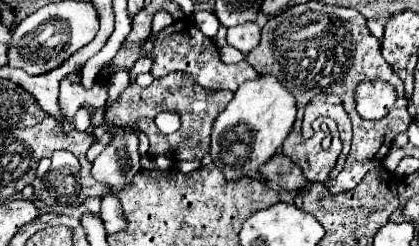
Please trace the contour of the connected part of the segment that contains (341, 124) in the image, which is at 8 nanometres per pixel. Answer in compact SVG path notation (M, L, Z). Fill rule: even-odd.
M320 93L320 95L316 95L305 107L302 120L302 134L305 139L313 135L312 122L321 115L326 115L326 117L334 119L338 123L338 129L340 129L340 139L343 144L343 149L338 157L338 161L336 161L336 167L330 173L330 179L334 179L342 171L342 167L344 167L344 162L350 151L352 125L350 119L348 119L348 115L346 115L346 111L344 111L344 107L342 107L342 101L336 95Z

